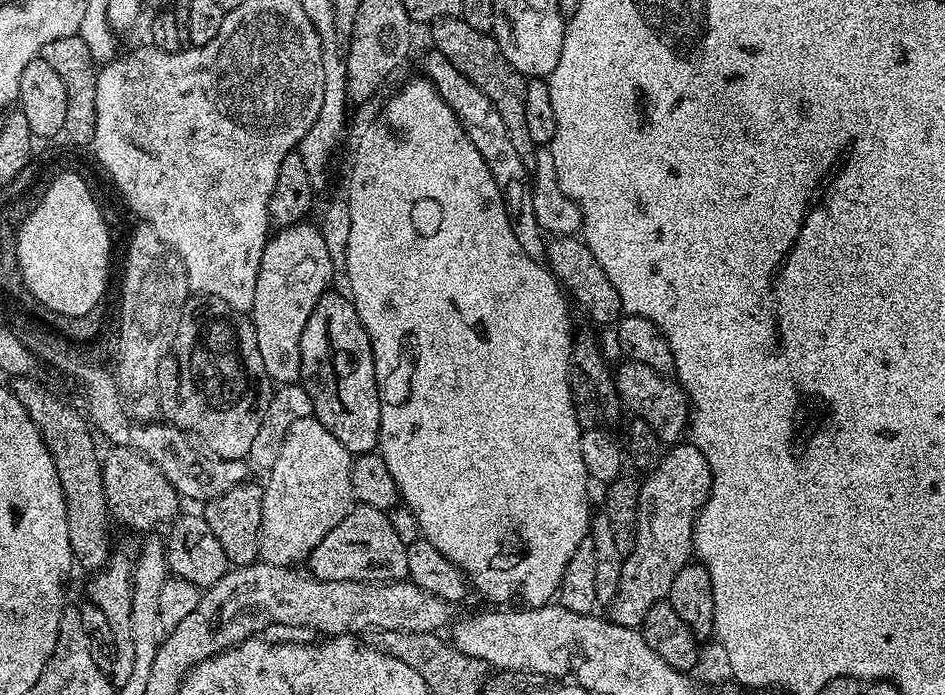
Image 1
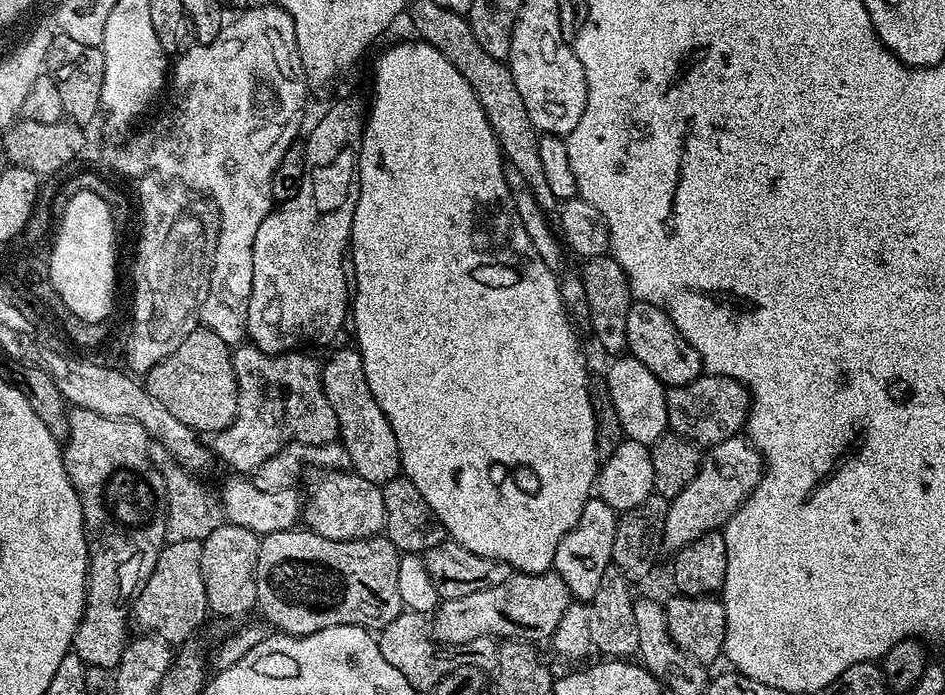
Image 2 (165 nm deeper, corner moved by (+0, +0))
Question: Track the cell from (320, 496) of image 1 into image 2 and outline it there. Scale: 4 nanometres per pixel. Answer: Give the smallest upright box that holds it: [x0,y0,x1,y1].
[302,471,384,540]

